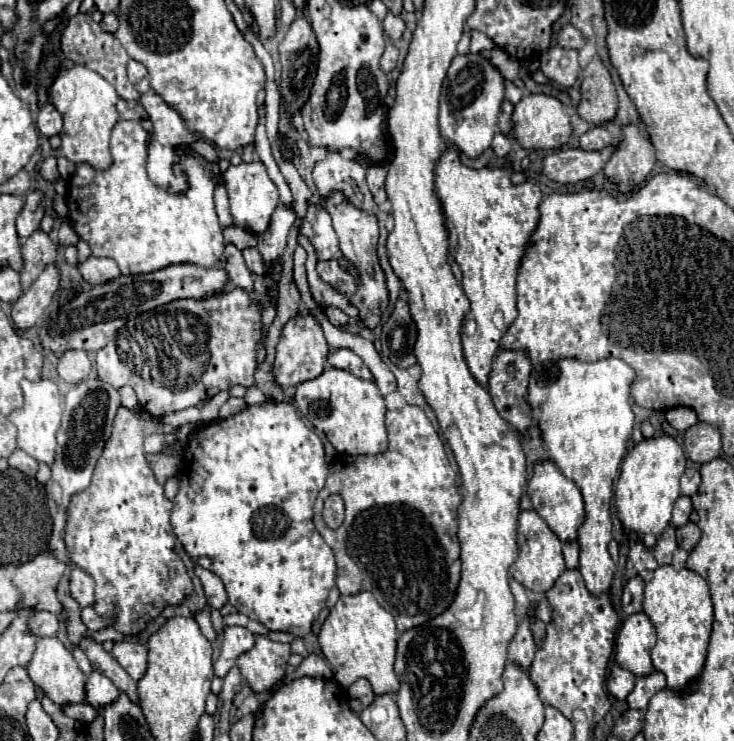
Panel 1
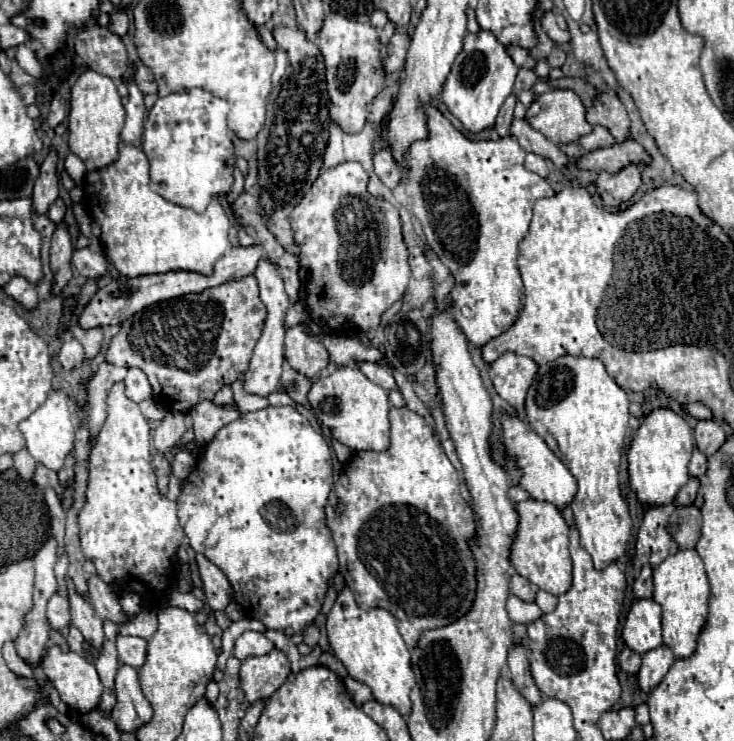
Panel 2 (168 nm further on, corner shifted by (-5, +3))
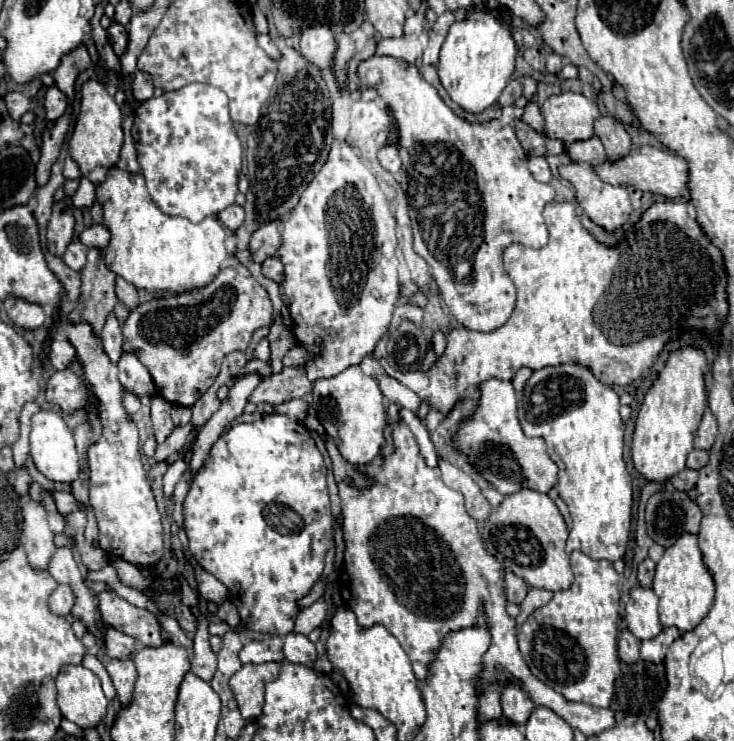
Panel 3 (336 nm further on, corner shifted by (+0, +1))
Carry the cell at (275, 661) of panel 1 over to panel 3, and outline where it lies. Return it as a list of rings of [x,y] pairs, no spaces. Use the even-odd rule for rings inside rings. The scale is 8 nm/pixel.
[[[265,662],[265,664],[245,664],[239,672],[235,672],[229,680],[229,686],[239,704],[241,716],[249,722],[261,714],[265,702],[265,684],[277,678],[281,664]]]

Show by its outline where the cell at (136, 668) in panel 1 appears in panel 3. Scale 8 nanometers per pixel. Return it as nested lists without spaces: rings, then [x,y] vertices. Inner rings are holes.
[[[109,626],[105,632],[105,648],[107,648],[105,652],[109,658],[127,660],[137,650],[137,640]]]

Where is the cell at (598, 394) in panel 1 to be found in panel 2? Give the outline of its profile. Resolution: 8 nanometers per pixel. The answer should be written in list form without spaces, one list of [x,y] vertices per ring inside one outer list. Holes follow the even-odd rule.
[[[562,356],[540,366],[526,396],[530,428],[544,438],[578,482],[578,492],[570,506],[580,530],[580,546],[592,556],[598,570],[620,558],[632,538],[632,518],[620,492],[618,474],[630,418],[628,406],[626,392],[608,376],[604,364],[584,356]]]

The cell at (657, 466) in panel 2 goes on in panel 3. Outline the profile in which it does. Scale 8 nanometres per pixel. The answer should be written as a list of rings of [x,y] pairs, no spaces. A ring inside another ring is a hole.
[[[683,348],[669,356],[667,366],[647,392],[641,410],[635,420],[633,444],[631,444],[631,458],[635,470],[647,482],[665,484],[669,478],[685,470],[685,458],[689,450],[693,450],[693,438],[701,416],[707,408],[705,396],[705,374],[707,362],[701,350]]]

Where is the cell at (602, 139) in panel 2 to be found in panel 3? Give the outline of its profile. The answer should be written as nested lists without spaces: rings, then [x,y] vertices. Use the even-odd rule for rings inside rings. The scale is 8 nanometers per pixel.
[[[593,136],[589,140],[573,142],[567,152],[569,152],[569,156],[571,156],[573,162],[587,162],[591,166],[595,166],[597,162],[605,162],[607,160],[603,142],[597,136]]]

